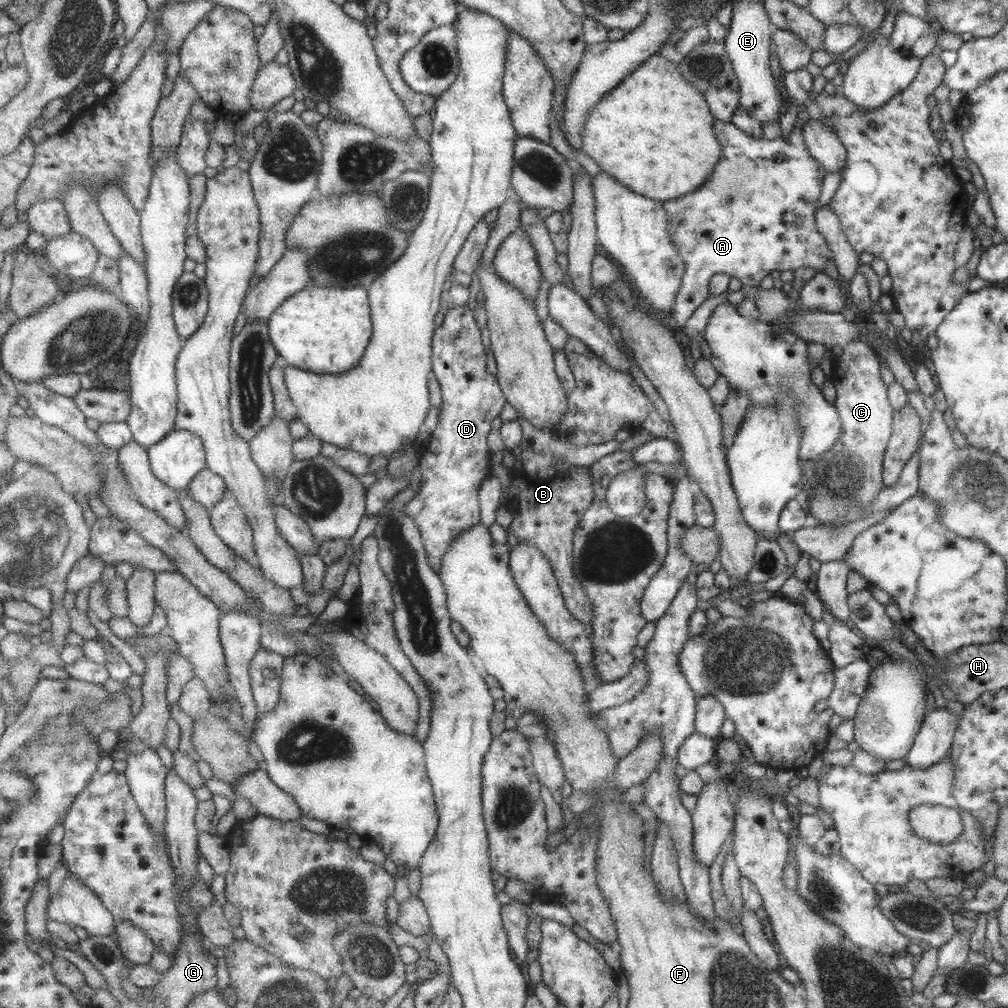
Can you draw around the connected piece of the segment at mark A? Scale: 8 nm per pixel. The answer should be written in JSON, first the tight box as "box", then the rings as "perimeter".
{"box":[663,119,833,331],"perimeter":[[[713,119],[713,133],[717,143],[721,144],[721,157],[719,157],[719,161],[717,161],[717,165],[713,166],[713,171],[709,173],[709,177],[697,187],[697,189],[693,190],[693,192],[689,192],[679,198],[675,198],[673,200],[668,200],[663,203],[663,210],[665,210],[665,216],[667,218],[667,226],[669,226],[669,234],[673,236],[673,244],[675,248],[677,248],[677,254],[681,256],[681,260],[685,262],[685,270],[683,271],[683,276],[681,279],[681,286],[677,291],[675,296],[675,302],[672,306],[672,310],[670,312],[671,316],[673,316],[673,320],[677,322],[677,326],[679,327],[679,331],[683,330],[683,324],[685,324],[686,318],[691,316],[691,313],[700,305],[707,297],[708,297],[708,284],[710,276],[713,274],[728,274],[730,277],[738,278],[741,283],[741,289],[743,290],[744,298],[753,299],[755,297],[755,293],[759,291],[759,282],[764,277],[767,276],[772,270],[795,270],[796,268],[801,267],[811,267],[815,269],[815,272],[821,271],[823,272],[826,261],[833,261],[833,254],[831,254],[831,250],[827,246],[827,242],[819,232],[817,232],[817,228],[815,228],[815,224],[813,222],[813,217],[815,214],[815,209],[817,209],[817,201],[819,196],[819,188],[821,188],[821,182],[823,180],[823,176],[825,175],[825,170],[821,168],[821,164],[817,162],[814,158],[809,156],[808,150],[803,143],[802,138],[802,130],[800,122],[797,121],[793,124],[793,130],[789,134],[789,138],[784,140],[781,136],[775,138],[774,140],[766,140],[763,137],[760,138],[752,138],[747,134],[744,134],[739,128],[731,122],[723,122],[717,119]]]}

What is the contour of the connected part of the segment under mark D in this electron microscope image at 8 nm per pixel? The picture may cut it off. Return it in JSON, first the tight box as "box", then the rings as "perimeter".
{"box":[405,304,508,574],"perimeter":[[[467,304],[465,306],[454,305],[451,310],[448,310],[434,336],[433,371],[442,391],[441,423],[431,433],[427,449],[420,456],[418,470],[424,481],[419,491],[415,493],[415,498],[406,504],[405,513],[415,518],[417,525],[420,526],[429,561],[439,574],[441,574],[441,565],[443,565],[445,555],[449,553],[449,547],[453,545],[453,541],[457,541],[457,537],[461,537],[465,529],[471,529],[482,522],[480,490],[483,482],[493,474],[492,452],[487,446],[487,440],[491,434],[491,422],[499,417],[501,410],[508,403],[498,376],[489,374],[487,370],[487,350],[481,340],[481,330],[473,309],[468,308]]]}

